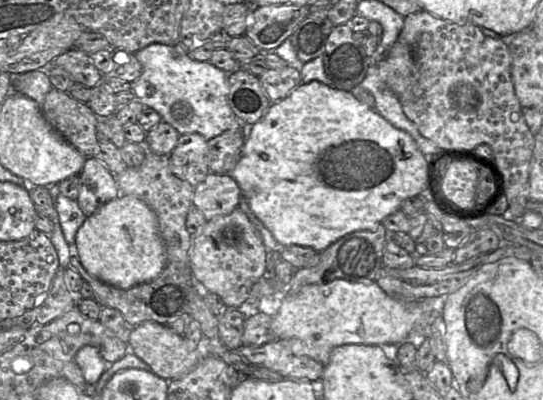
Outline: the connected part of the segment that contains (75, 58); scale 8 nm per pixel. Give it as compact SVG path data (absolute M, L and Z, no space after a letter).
M76 48L57 56L51 65L63 68L75 82L89 88L103 81L103 74L96 68L91 56Z

